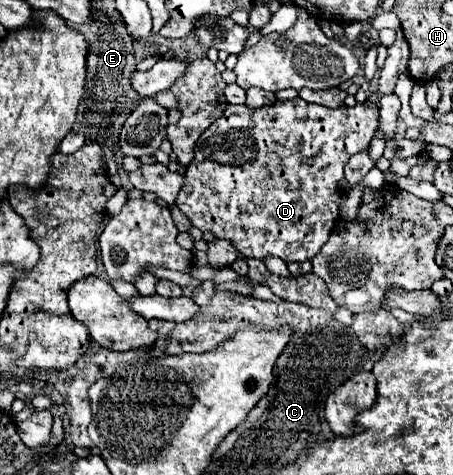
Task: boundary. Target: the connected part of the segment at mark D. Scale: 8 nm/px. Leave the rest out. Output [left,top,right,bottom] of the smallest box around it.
[175,97,379,263]

